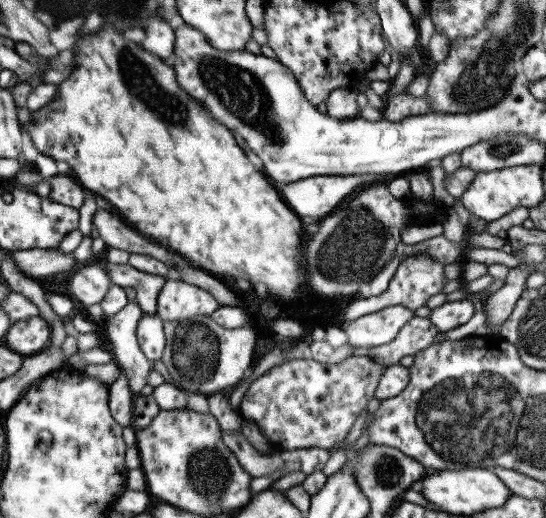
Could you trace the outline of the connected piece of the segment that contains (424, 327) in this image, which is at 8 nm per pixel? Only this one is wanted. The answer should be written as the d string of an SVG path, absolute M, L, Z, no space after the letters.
M413 315L389 343L367 348L366 356L386 368L399 363L401 357L414 355L434 343L433 337L437 332L429 319Z

